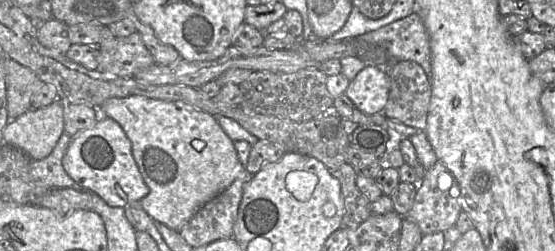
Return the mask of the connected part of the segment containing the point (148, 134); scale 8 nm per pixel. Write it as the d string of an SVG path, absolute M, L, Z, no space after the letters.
M133 95L124 98L111 98L108 99L101 107L103 113L111 119L114 119L120 124L124 132L130 139L132 143L132 153L139 168L140 173L150 191L146 197L144 197L140 202L142 208L147 212L147 214L169 228L179 232L181 228L210 200L215 198L226 188L228 188L236 179L242 178L246 175L247 171L245 167L241 164L237 151L234 147L234 142L227 136L222 127L219 125L217 119L204 111L198 110L193 106L186 104L181 101L164 101L158 99L152 99L145 96Z

